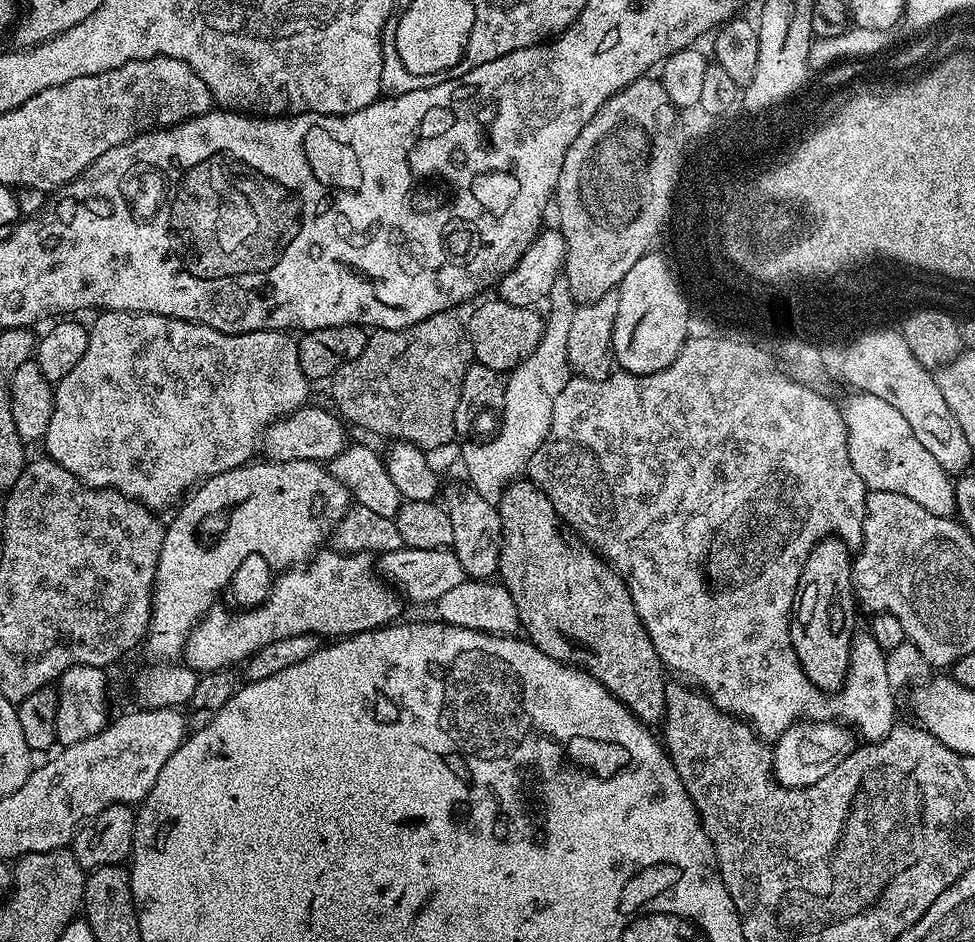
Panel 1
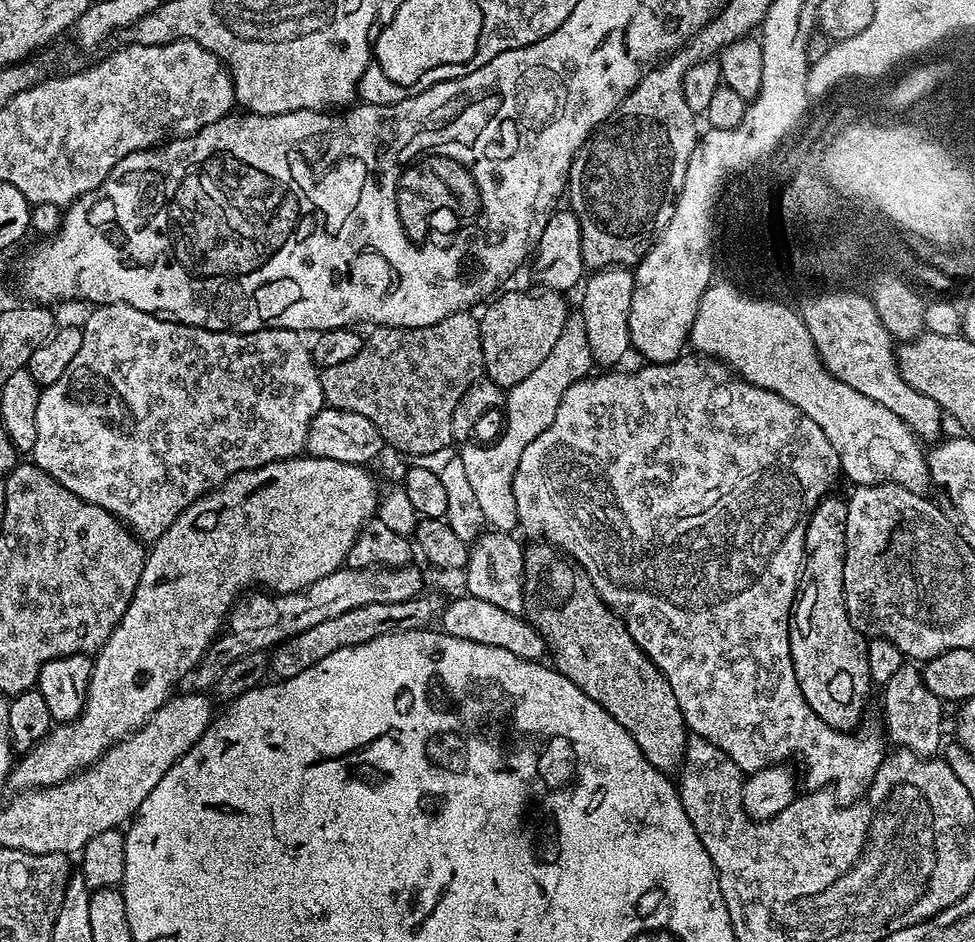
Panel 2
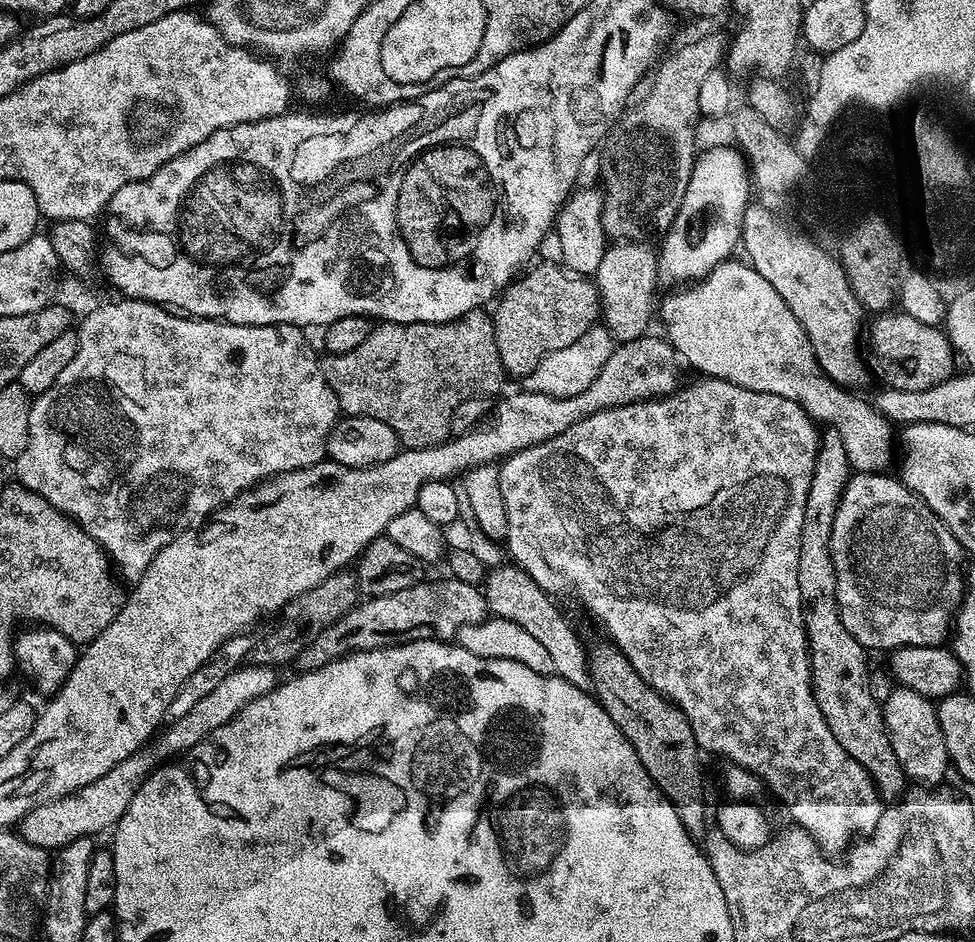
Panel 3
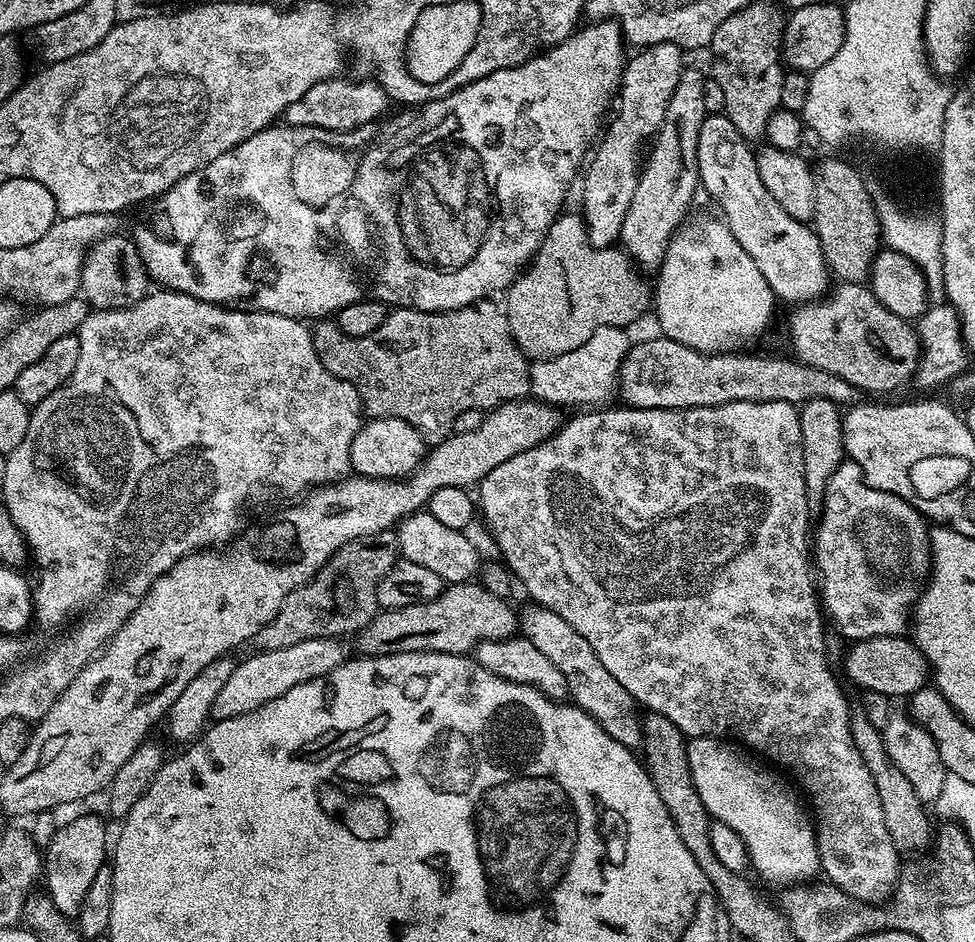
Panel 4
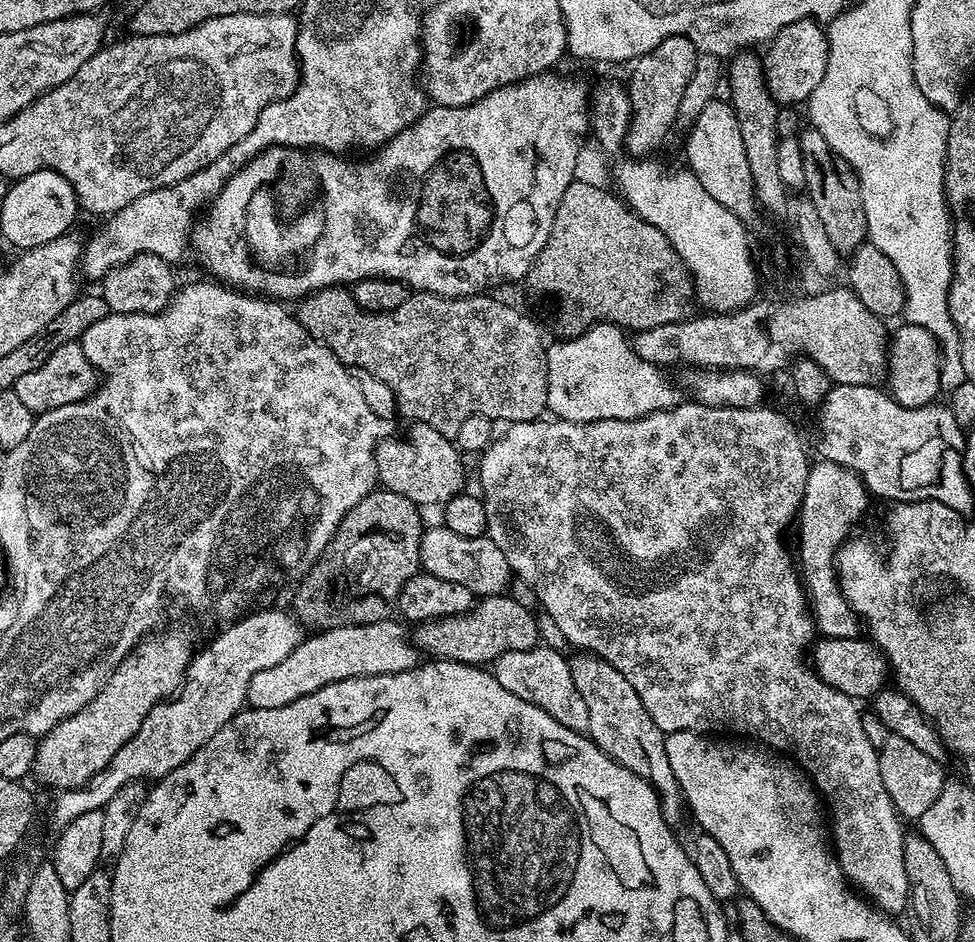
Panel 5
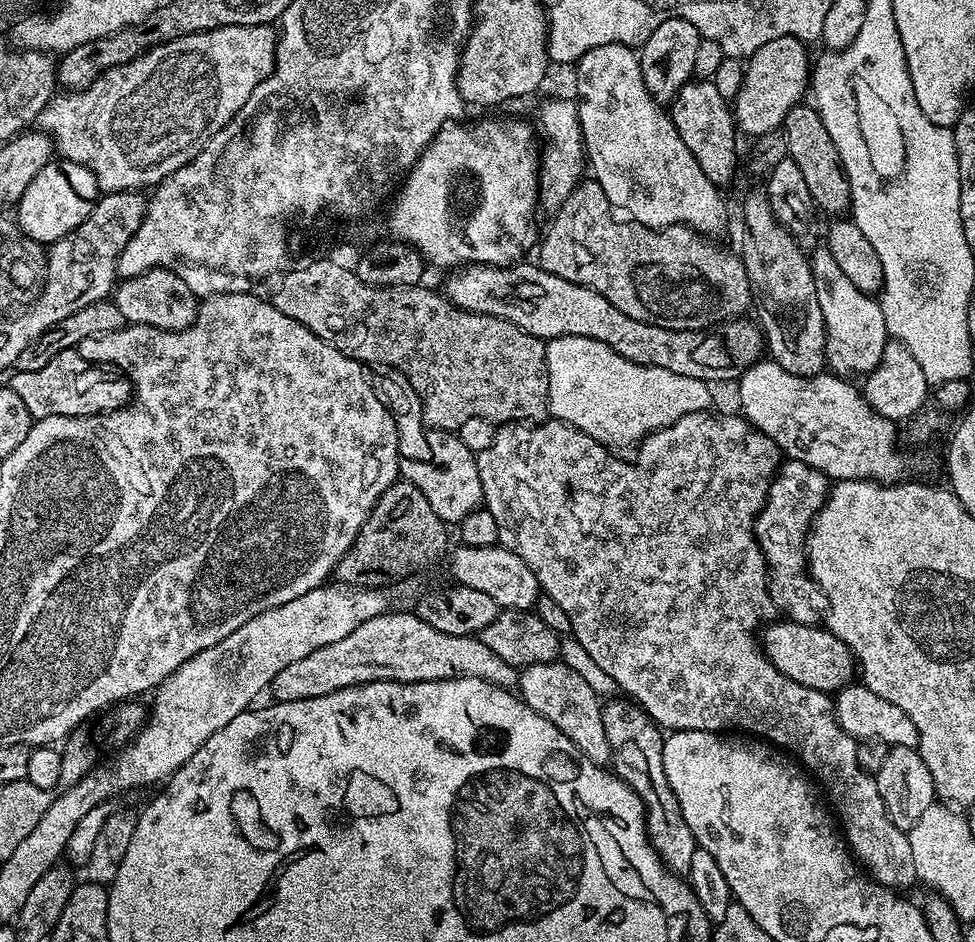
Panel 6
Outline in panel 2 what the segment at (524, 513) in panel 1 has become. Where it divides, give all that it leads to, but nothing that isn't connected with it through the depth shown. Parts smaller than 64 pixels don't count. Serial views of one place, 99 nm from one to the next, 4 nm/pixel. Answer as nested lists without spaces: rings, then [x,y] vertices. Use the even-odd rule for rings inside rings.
[[[558,548],[524,549],[524,612],[529,624],[544,639],[547,651],[556,655],[554,667],[562,673],[578,690],[582,690],[591,700],[598,702],[618,726],[622,726],[638,742],[638,748],[652,766],[659,772],[672,774],[684,763],[684,751],[688,748],[690,733],[684,723],[684,715],[670,690],[670,682],[654,666],[654,662],[630,638],[623,620],[609,608],[607,602],[594,590],[590,578],[580,569],[579,564]]]

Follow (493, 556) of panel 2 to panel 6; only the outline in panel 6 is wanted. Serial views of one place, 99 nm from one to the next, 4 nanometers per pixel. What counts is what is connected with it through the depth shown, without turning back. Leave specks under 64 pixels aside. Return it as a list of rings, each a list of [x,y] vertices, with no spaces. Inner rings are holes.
[[[628,698],[616,699],[609,699],[603,705],[602,714],[606,742],[610,742],[611,767],[621,780],[631,786],[634,794],[638,794],[644,804],[646,834],[654,850],[660,855],[661,862],[677,876],[687,877],[690,857],[696,849],[696,839],[694,834],[690,834],[690,826],[686,826],[686,818],[682,818],[682,810],[678,806],[678,798],[674,798],[674,790],[670,790],[670,782],[666,782],[662,766],[665,733],[645,714],[639,704]]]

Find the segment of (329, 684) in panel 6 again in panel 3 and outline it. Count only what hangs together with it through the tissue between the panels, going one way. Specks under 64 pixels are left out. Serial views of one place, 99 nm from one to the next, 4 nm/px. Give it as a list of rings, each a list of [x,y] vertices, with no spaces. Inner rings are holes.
[[[249,663],[247,666],[237,666],[229,676],[222,678],[222,682],[218,682],[218,687],[211,694],[206,694],[206,698],[199,700],[187,714],[171,721],[159,733],[155,741],[157,754],[176,758],[198,746],[198,742],[207,740],[210,733],[218,730],[218,726],[233,720],[250,701],[257,700],[259,696],[264,696],[270,689],[275,688],[278,683],[276,673],[275,667],[268,668],[265,664]]]

